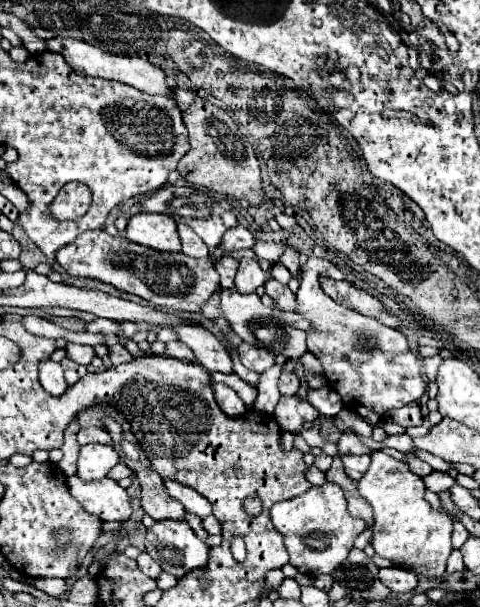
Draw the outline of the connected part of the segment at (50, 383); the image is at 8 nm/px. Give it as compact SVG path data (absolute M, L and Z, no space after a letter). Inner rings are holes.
M51 359L39 365L39 381L49 395L63 395L69 389L63 377L63 367Z

